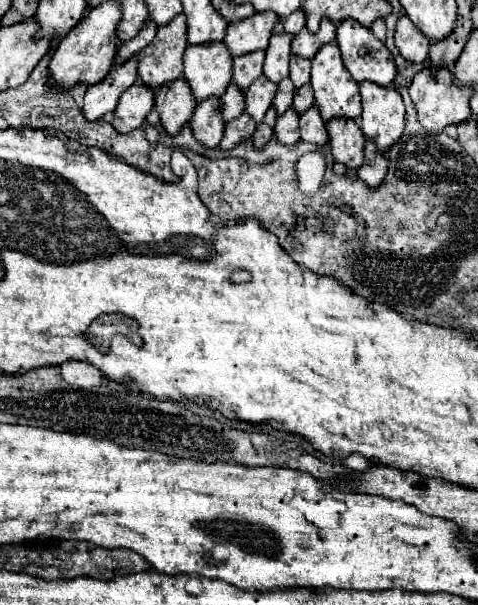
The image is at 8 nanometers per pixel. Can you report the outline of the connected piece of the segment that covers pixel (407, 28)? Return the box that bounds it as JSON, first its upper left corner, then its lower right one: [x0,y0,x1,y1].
[395,16,429,62]

